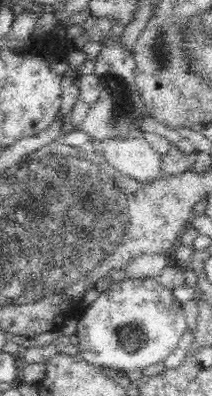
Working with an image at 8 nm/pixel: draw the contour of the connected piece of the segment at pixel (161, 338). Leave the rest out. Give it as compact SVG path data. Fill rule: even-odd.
M125 277L120 282L112 281L108 291L104 291L89 305L86 305L78 319L78 352L82 360L101 370L105 368L118 370L120 374L143 370L159 362L165 362L176 351L187 323L183 314L183 304L178 301L170 289L165 289L157 279L133 279Z

